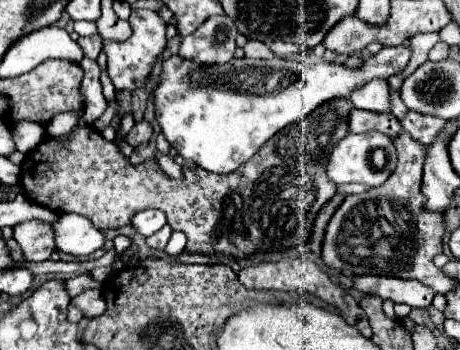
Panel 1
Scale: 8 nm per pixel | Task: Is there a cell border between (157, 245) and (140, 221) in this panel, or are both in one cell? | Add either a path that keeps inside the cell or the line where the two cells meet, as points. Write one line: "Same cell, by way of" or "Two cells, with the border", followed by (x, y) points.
Two cells, with the border (147, 238), (152, 236), (154, 233), (158, 232), (167, 223)

